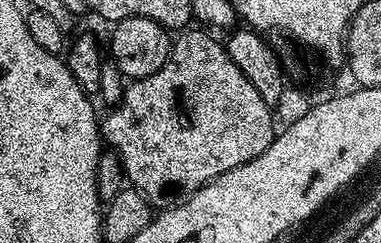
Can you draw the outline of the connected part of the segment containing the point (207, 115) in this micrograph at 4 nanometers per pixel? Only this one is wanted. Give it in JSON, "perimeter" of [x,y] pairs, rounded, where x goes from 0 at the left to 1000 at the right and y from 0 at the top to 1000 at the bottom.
{"perimeter":[[[475,128],[454,160],[425,288],[344,333],[328,358],[325,395],[268,494],[270,588],[312,642],[333,753],[391,831],[462,831],[501,807],[554,741],[593,716],[593,700],[614,700],[614,683],[677,650],[677,634],[709,601],[719,556],[717,449],[688,420],[646,305],[614,272],[614,239],[604,239],[596,193],[580,169],[575,181],[554,128],[504,128]]]}

